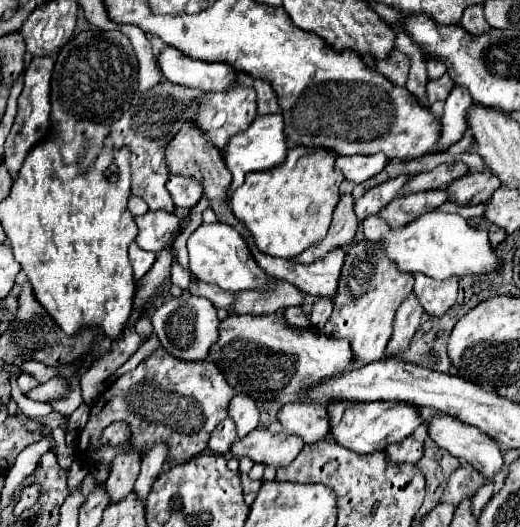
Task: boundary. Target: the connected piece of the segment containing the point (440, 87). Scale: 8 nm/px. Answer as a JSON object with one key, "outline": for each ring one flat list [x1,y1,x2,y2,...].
{"outline":[[445,73,443,77,439,77,439,79,429,79,427,81,427,103,431,105,431,103,435,103,437,99,447,99,447,95,449,95,449,87,453,85,453,81,451,81,451,77,449,77,449,73]]}

